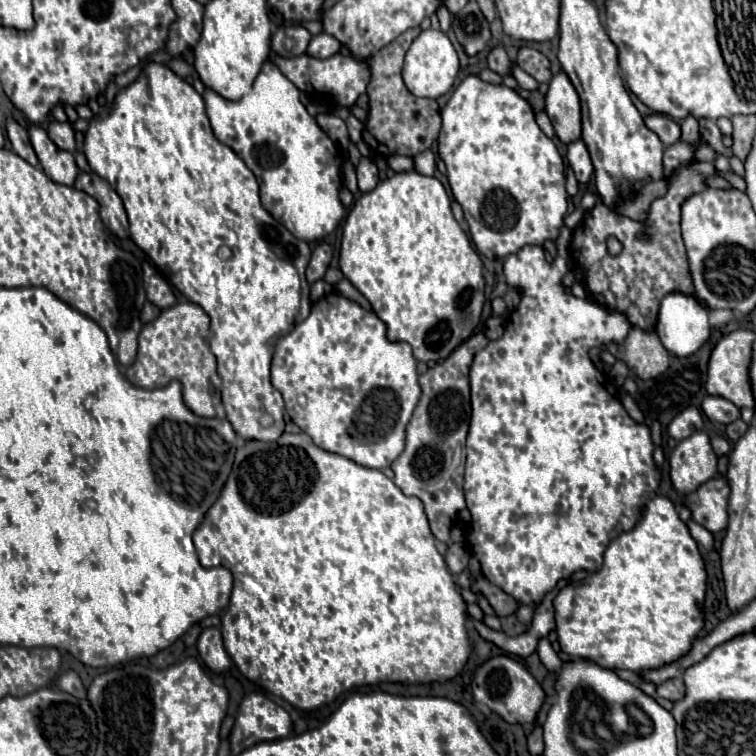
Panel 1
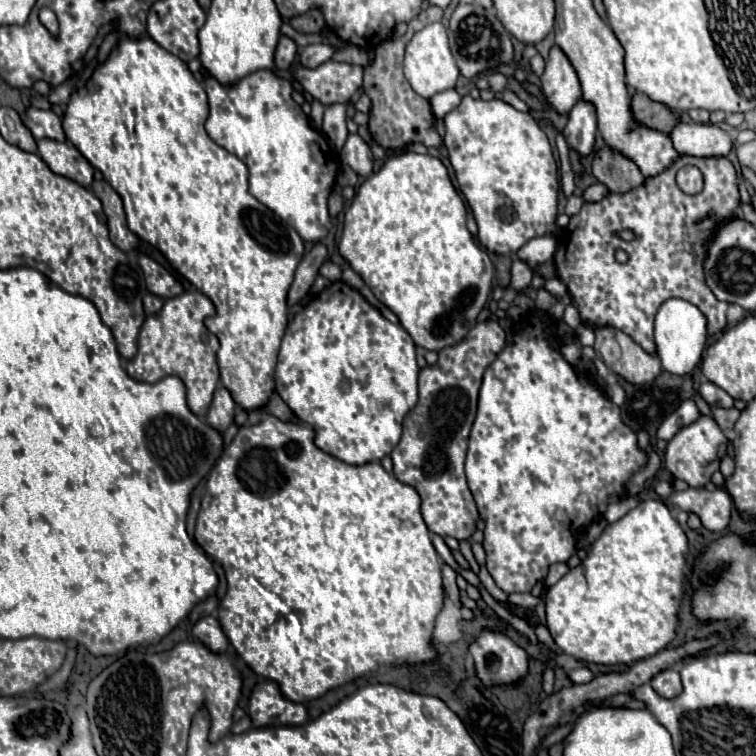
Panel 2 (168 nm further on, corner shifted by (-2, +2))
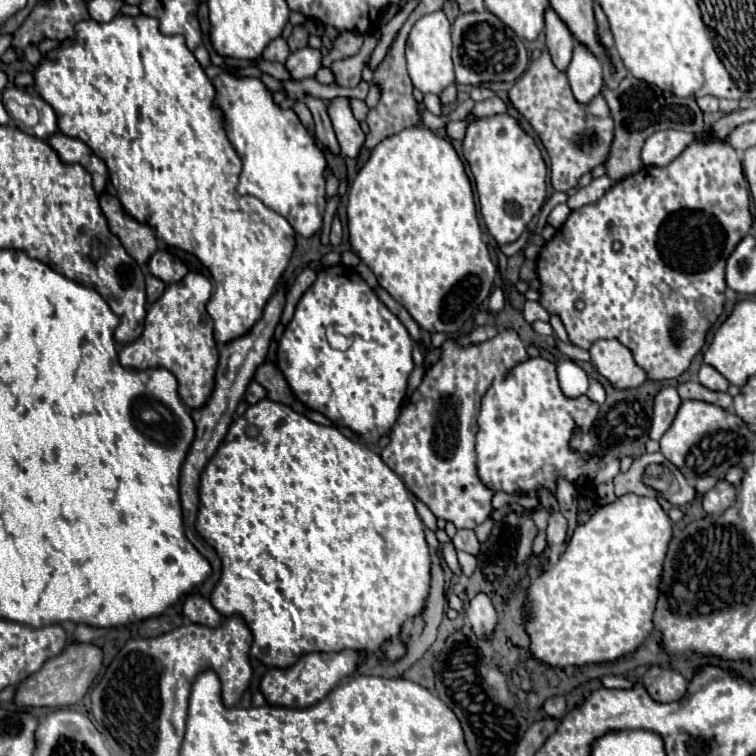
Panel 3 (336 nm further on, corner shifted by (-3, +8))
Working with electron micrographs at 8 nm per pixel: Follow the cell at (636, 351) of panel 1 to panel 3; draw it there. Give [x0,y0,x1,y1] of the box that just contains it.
[589,339,647,389]

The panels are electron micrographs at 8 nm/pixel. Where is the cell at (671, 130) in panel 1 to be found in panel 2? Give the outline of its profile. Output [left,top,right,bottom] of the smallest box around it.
[670,123,736,157]

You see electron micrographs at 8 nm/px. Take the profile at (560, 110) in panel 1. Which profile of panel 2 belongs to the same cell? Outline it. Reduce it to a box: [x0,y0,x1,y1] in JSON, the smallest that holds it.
[540,45,582,113]

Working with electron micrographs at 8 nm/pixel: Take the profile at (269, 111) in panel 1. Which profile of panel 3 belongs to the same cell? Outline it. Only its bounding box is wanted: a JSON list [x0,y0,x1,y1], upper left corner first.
[213,73,327,237]

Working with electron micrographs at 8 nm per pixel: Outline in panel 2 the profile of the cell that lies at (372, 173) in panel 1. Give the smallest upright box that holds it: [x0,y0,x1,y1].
[342,135,372,177]

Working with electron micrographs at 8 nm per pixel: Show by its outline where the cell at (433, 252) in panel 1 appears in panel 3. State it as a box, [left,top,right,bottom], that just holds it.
[347,127,495,335]

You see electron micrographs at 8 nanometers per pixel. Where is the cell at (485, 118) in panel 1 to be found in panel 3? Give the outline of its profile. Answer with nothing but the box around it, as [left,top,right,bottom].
[461,113,547,245]

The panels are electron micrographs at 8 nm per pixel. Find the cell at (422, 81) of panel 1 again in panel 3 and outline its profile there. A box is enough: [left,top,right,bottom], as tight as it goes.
[407,11,455,93]

